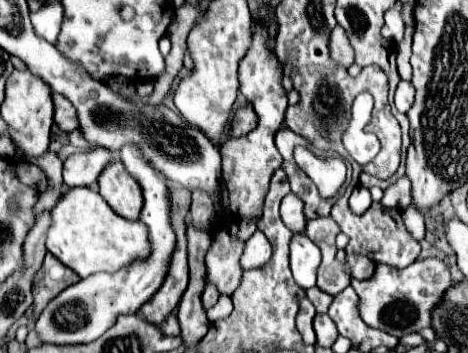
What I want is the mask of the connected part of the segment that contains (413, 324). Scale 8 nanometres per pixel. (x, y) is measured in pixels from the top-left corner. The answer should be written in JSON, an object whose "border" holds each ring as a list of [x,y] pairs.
{"border":[[[440,259],[414,261],[406,269],[392,269],[376,265],[376,275],[368,281],[352,279],[352,287],[360,295],[360,317],[366,325],[386,331],[394,337],[416,333],[430,327],[432,307],[440,303],[440,295],[452,285],[450,271]]]}

